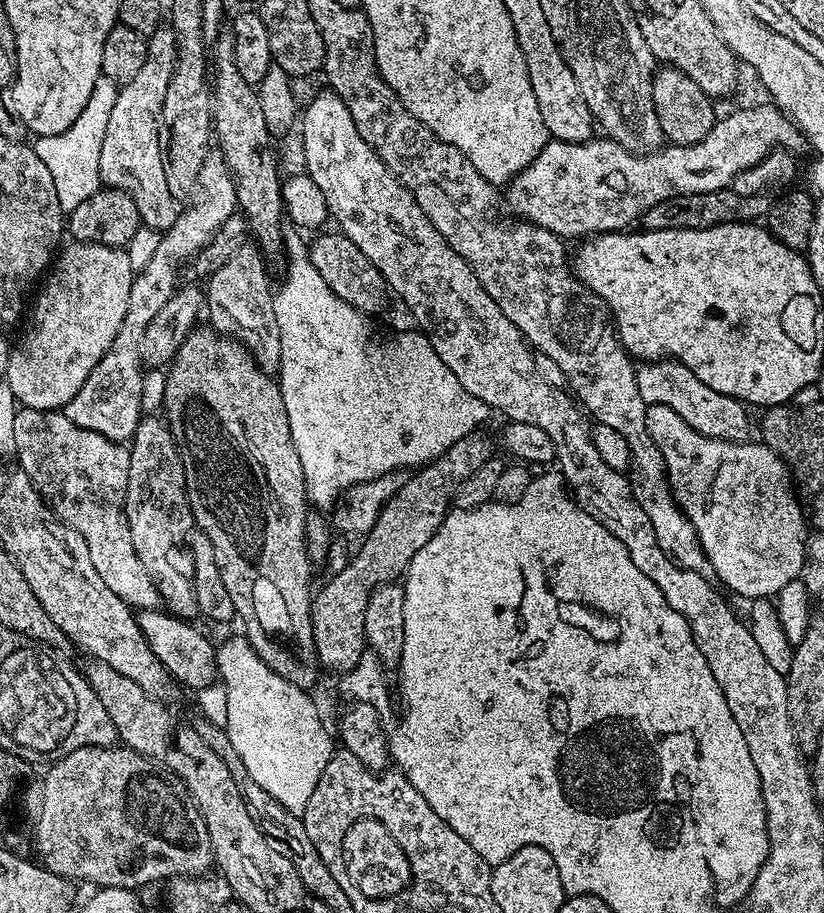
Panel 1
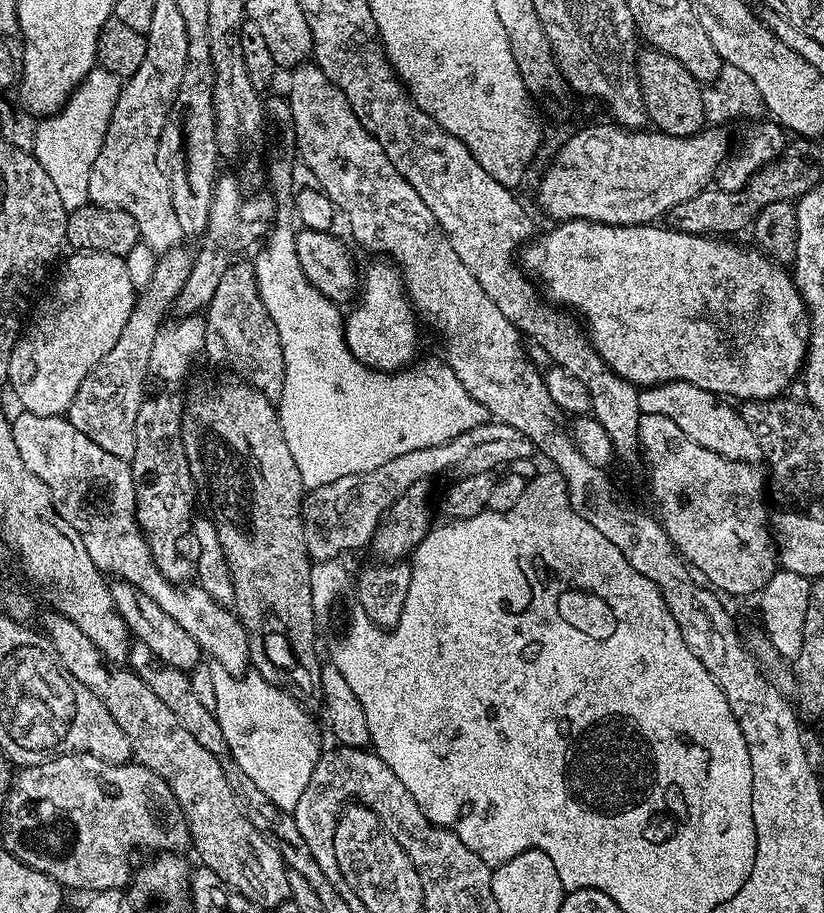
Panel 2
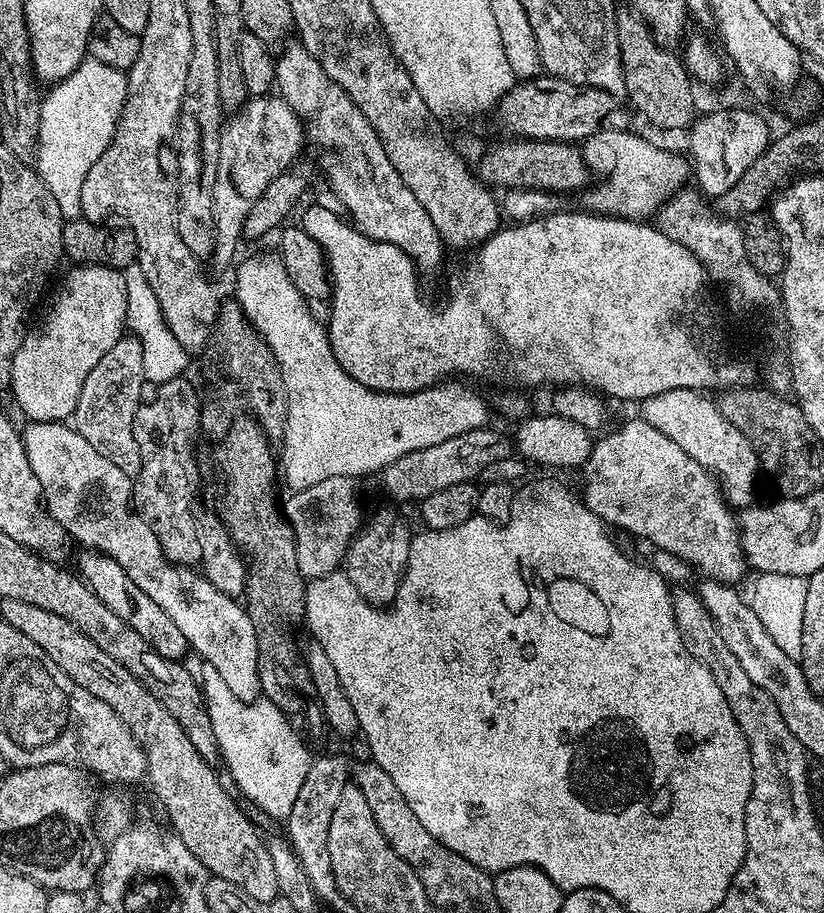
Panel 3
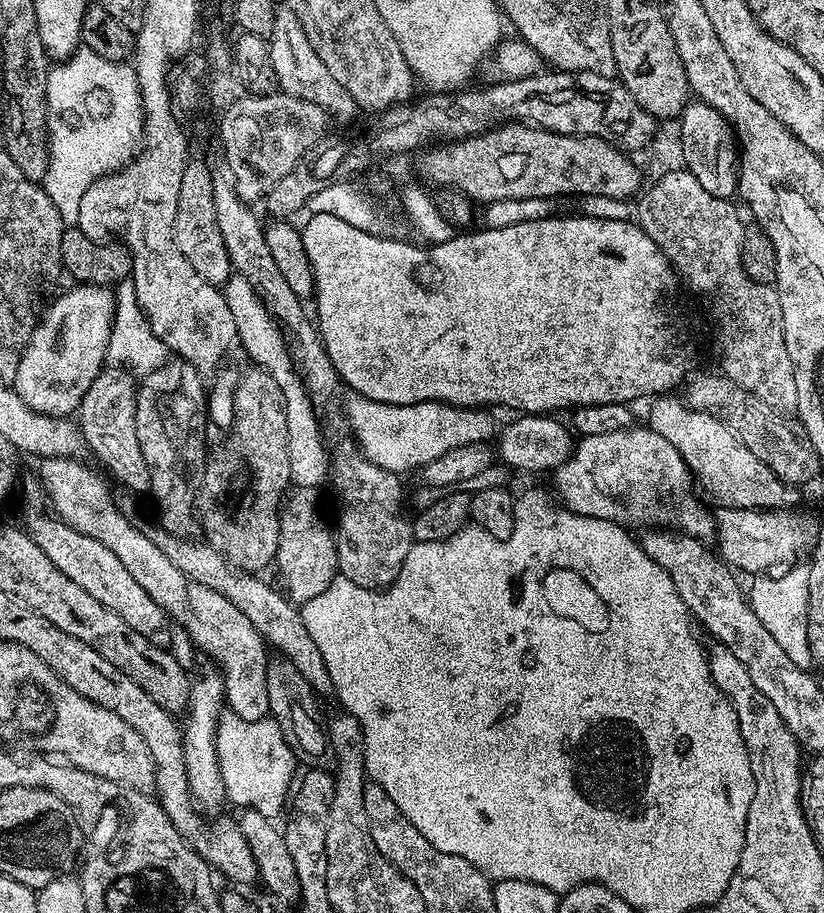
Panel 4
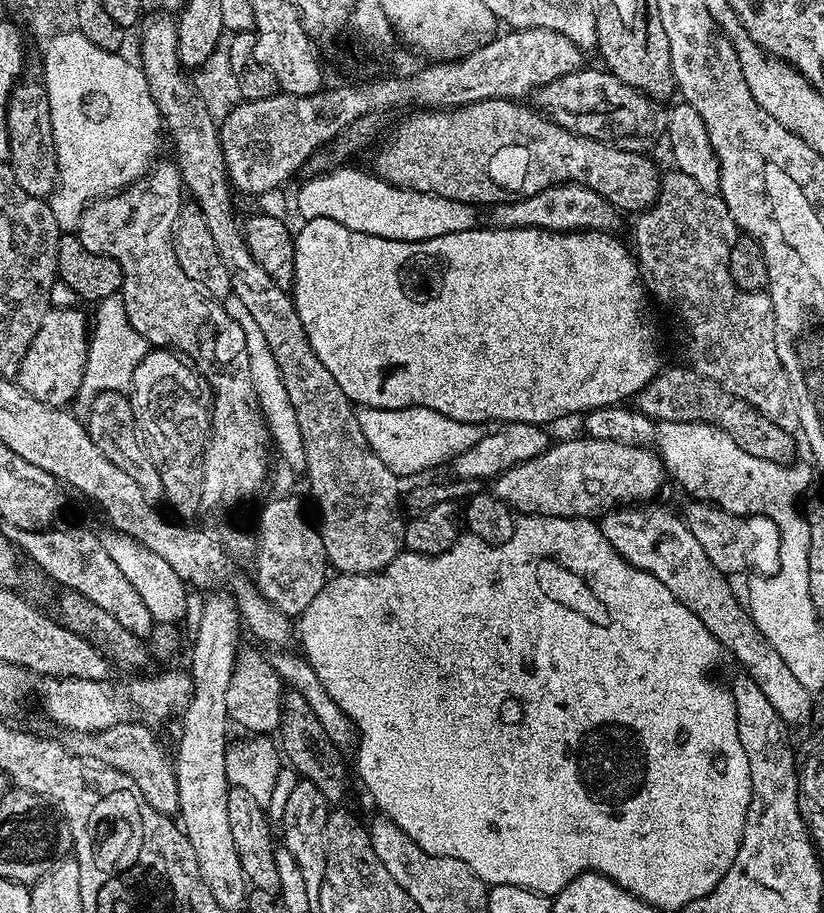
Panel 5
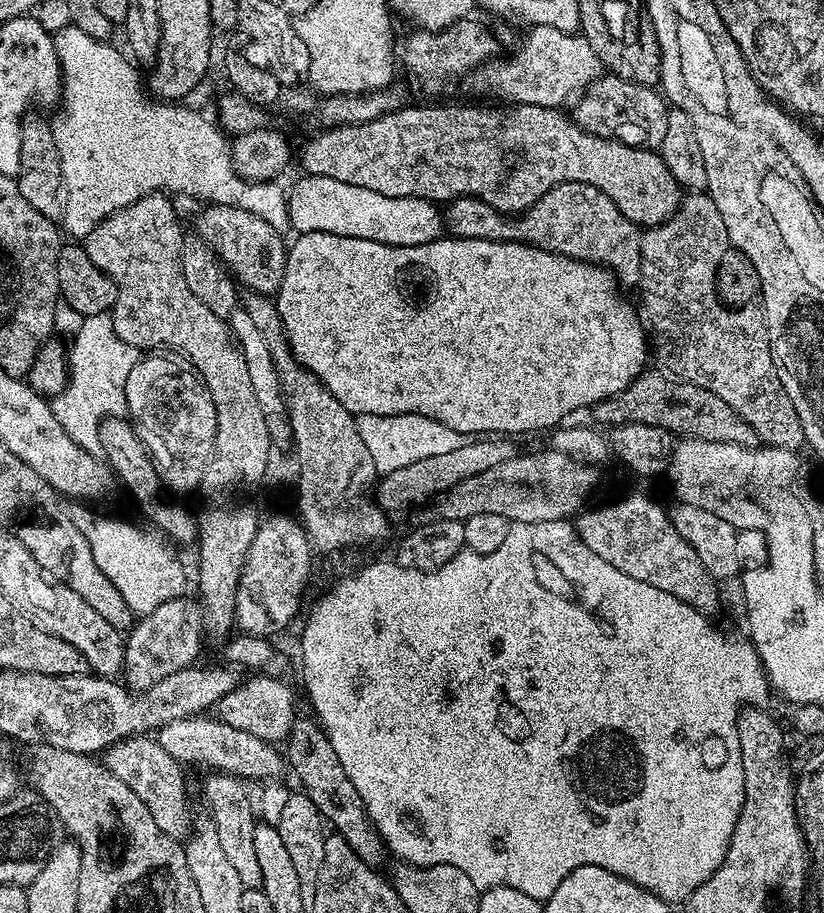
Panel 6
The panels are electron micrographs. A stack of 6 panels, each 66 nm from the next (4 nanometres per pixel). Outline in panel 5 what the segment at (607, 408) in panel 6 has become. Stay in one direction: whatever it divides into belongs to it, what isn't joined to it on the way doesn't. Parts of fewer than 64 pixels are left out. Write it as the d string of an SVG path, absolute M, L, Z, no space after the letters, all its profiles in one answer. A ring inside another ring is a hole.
M665 367L659 376L634 397L635 407L643 416L649 416L654 422L714 424L730 434L730 438L734 438L734 442L738 442L746 454L754 454L754 458L766 458L779 464L790 464L797 459L793 433L774 426L770 418L763 416L742 398L718 386L718 382L685 368Z

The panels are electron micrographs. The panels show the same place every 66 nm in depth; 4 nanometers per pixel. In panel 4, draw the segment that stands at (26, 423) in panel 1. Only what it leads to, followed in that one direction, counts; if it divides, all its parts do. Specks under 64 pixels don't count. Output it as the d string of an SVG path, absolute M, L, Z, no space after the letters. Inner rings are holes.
M68 454L47 457L43 461L44 469L38 472L51 507L53 509L56 507L55 515L74 530L78 530L78 534L86 534L86 538L94 538L94 542L102 542L102 546L114 550L122 566L126 566L126 570L130 570L130 575L138 581L138 586L142 586L142 590L146 590L146 594L150 594L150 598L154 598L154 602L158 602L158 606L163 608L177 625L189 632L189 637L195 647L201 653L209 652L210 655L216 656L217 662L215 663L218 665L218 671L224 677L224 699L232 712L248 720L260 720L267 717L269 711L266 670L270 652L266 647L266 641L258 634L258 630L254 630L250 618L246 618L246 614L242 614L242 610L238 610L238 606L234 606L234 602L227 600L222 593L210 590L194 582L186 574L182 574L182 570L178 570L178 566L174 566L174 562L170 562L170 558L162 554L162 550L158 548L147 531L139 532L124 517L123 510L116 505L116 500L112 497L111 486L94 469L87 468L80 460L72 459L76 458Z

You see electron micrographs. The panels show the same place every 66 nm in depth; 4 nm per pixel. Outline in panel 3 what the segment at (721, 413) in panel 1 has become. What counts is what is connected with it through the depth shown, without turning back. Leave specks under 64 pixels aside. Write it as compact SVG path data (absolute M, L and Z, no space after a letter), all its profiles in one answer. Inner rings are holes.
M675 388L666 390L666 394L646 398L639 401L639 419L650 422L650 426L658 426L686 454L690 454L696 462L707 468L713 476L722 481L724 495L731 507L743 510L753 503L756 496L756 472L754 453L746 434L738 430L718 410L713 399L707 400L703 391L694 388Z

